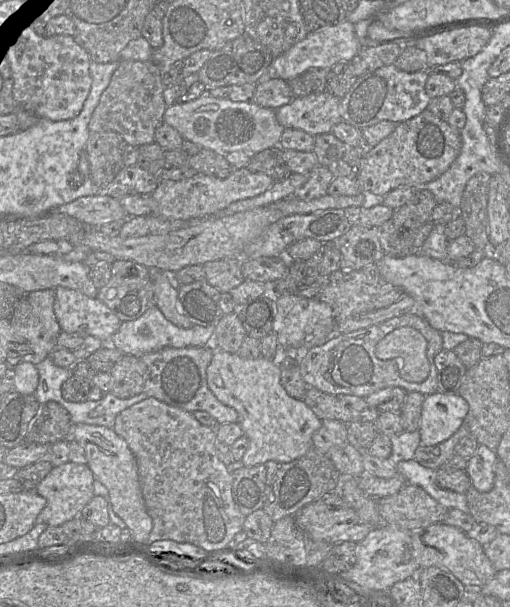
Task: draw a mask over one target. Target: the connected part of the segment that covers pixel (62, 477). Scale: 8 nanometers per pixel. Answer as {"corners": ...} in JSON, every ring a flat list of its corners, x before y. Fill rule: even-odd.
{"corners":[[69,461,53,467,35,489,39,495,47,500,45,508,37,517,37,522,42,522,48,526,62,526,65,522,78,518,82,509,95,496,93,488,94,480,94,474,87,464]]}

